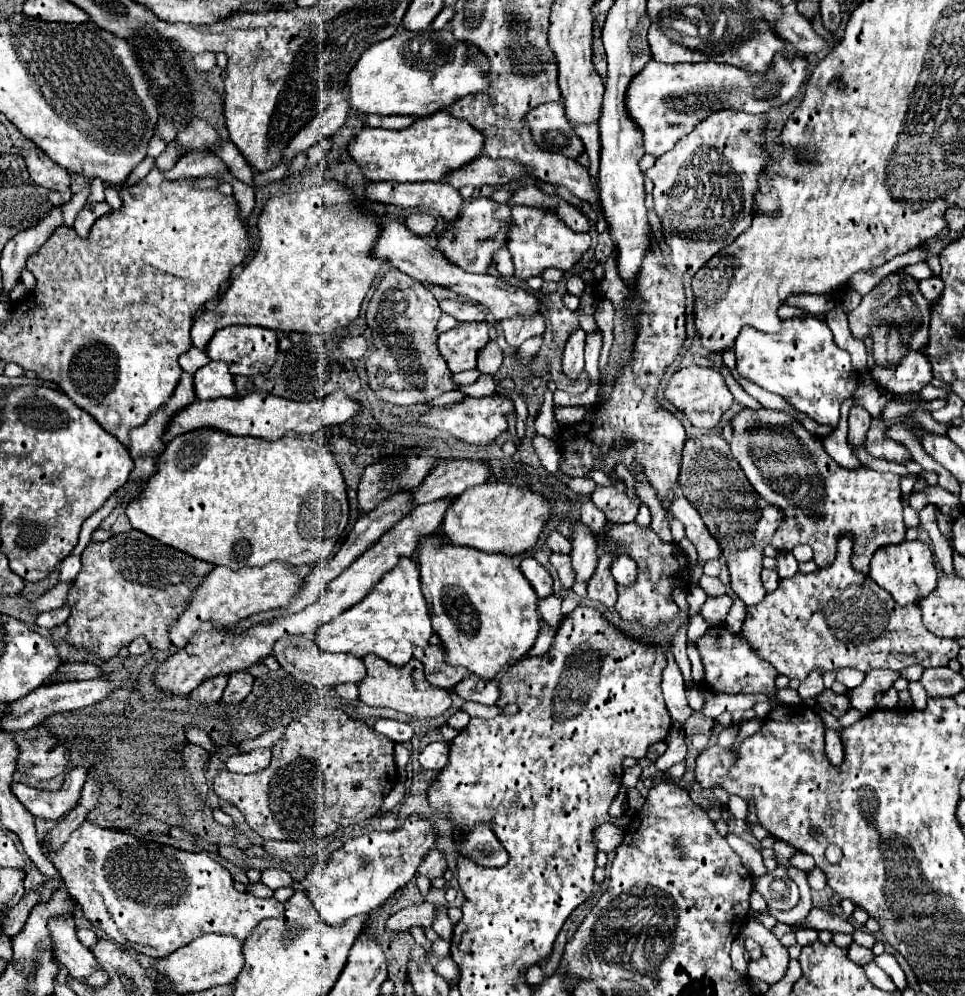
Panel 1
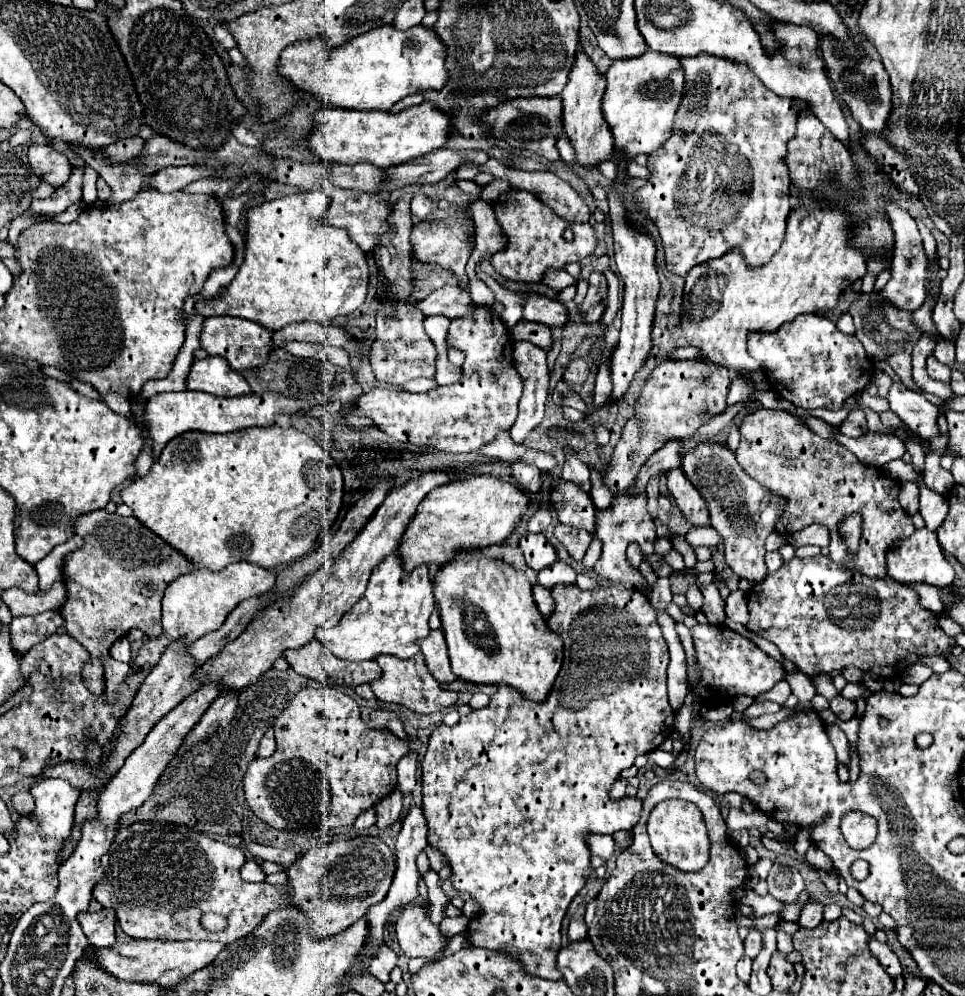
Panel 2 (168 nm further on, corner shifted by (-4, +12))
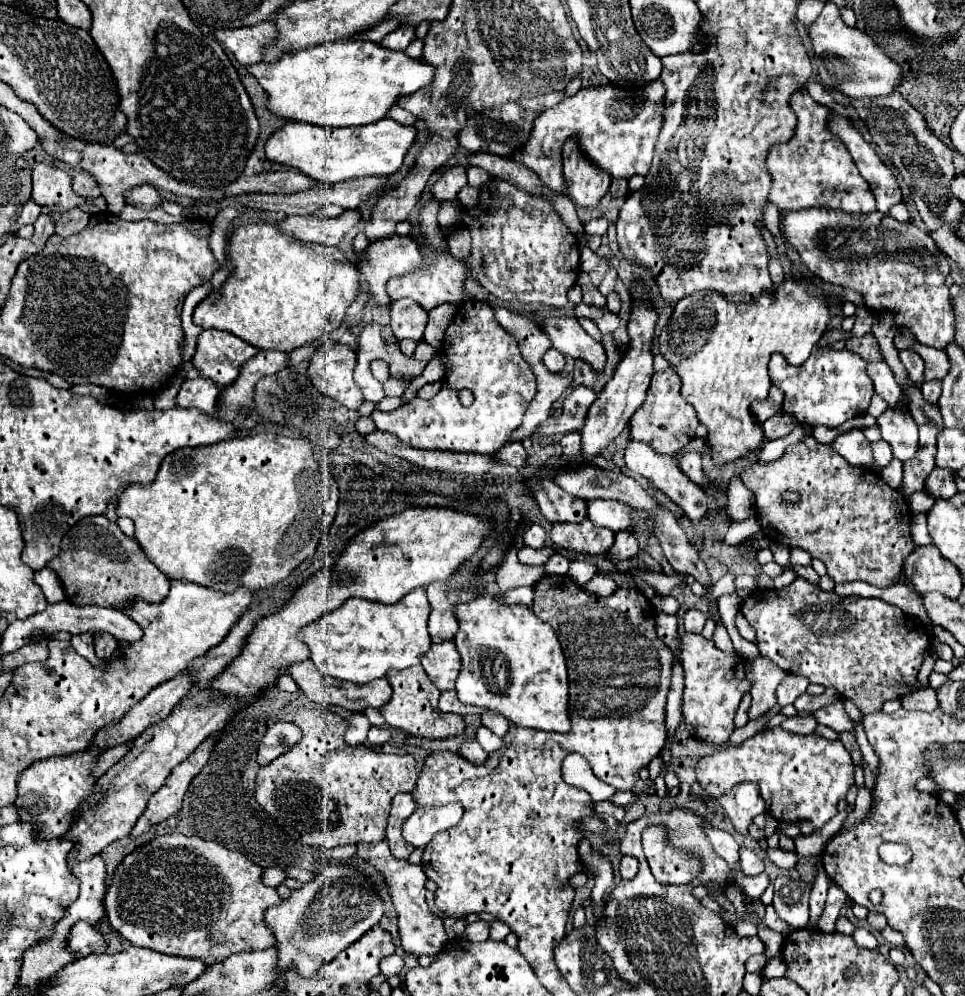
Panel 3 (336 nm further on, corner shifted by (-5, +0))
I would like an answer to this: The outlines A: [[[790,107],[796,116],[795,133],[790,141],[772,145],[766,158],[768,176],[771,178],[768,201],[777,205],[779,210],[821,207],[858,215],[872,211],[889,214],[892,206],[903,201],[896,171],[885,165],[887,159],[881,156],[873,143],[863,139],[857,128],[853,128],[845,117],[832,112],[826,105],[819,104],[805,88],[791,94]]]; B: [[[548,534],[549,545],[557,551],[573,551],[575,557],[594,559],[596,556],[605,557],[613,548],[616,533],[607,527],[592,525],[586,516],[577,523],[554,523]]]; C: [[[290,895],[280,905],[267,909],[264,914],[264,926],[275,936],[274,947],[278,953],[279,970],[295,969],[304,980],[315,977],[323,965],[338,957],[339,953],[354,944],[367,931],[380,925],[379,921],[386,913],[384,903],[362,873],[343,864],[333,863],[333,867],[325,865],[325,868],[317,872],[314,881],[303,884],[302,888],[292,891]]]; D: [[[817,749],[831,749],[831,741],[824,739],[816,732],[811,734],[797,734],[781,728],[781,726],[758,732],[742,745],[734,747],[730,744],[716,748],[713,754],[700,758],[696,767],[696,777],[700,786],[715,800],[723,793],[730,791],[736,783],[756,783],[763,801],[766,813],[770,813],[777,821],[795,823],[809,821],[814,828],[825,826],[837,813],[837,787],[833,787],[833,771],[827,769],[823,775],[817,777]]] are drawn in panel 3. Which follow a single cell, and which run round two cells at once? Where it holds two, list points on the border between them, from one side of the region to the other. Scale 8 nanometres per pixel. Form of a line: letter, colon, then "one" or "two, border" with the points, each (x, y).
A: two, border (832, 112), (829, 129), (845, 145), (856, 168), (867, 181), (875, 199), (876, 210)
B: one
C: one
D: one

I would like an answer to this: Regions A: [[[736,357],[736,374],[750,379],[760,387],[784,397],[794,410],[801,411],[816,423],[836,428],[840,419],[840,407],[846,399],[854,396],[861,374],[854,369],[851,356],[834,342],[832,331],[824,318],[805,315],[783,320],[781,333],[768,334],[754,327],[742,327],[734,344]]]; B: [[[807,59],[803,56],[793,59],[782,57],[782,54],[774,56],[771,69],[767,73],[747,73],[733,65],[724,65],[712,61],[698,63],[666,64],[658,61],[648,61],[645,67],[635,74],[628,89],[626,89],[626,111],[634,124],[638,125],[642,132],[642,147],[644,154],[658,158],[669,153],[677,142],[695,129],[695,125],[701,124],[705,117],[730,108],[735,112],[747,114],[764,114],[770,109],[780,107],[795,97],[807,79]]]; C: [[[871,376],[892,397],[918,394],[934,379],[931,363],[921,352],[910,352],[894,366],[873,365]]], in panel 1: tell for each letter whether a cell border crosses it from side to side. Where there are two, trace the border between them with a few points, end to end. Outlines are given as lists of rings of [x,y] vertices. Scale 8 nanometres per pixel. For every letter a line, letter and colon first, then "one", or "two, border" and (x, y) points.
A: one
B: one
C: one

